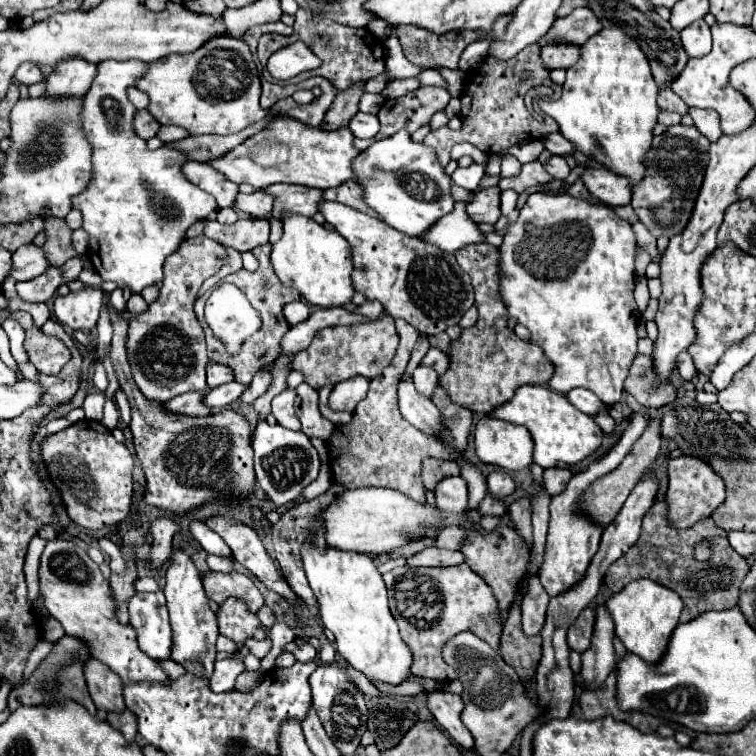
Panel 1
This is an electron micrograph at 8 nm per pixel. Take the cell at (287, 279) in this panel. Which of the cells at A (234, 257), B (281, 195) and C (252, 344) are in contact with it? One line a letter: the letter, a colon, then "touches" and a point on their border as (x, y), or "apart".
A: apart
B: touches (296, 212)
C: touches (279, 278)

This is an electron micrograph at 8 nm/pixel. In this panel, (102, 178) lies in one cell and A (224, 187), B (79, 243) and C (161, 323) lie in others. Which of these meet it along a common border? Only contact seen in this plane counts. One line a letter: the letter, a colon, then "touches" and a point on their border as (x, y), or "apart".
A: touches (197, 184)
B: touches (88, 240)
C: touches (168, 257)

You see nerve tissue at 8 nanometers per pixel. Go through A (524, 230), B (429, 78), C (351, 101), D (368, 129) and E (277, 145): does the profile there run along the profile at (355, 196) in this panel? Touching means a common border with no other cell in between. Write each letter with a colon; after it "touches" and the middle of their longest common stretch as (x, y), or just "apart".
A: apart
B: apart
C: apart
D: apart
E: touches (340, 184)

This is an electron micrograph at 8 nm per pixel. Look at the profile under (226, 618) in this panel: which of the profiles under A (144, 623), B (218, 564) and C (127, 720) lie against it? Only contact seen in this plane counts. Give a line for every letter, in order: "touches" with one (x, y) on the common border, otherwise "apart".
A: apart
B: apart
C: apart

